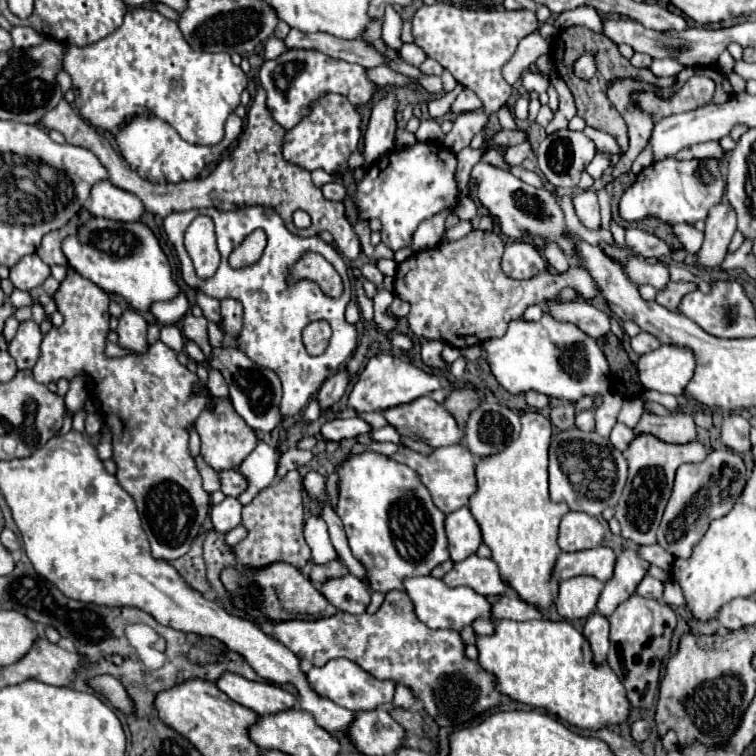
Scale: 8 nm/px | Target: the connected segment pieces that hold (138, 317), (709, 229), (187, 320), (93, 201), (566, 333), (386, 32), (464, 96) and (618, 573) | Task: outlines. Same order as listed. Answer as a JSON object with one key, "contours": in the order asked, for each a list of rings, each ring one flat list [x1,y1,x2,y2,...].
{"contours":[[[126,308,120,316,120,324,118,324,118,336,120,336,120,346,134,350,136,354,142,354,148,344,146,344,146,320,144,316,134,310,134,308]],[[720,202,710,208,706,218,706,238,698,252,698,262,704,268,720,266,728,254,728,244,736,232,736,212,728,202]],[[188,312,188,314,184,316,184,326,182,326,182,332,184,332,184,336,186,336,188,340,196,342,196,344,202,348,202,352,204,352,206,356,210,356,210,350,212,350,212,346,208,344,206,324,208,324,208,320,206,320,204,316,196,318,196,316,192,316,192,314]],[[106,180,94,184,90,192,88,210,94,216,120,220,120,222,136,222,144,214,144,206,140,198,136,198,134,194,126,190,112,186]],[[544,314,538,322,510,322,502,338,492,338,482,348,492,366,492,374,512,394,536,390,550,398,576,402,584,394,602,394,608,390,610,366,596,340,578,326,556,322,550,314]],[[386,6,386,14,384,14,384,26,382,26,382,38,388,46,392,46,394,50,400,50,402,40,400,40,400,28,402,28,402,18,396,14,396,10,392,6]],[[466,88,466,92,462,92,454,104,452,104,452,112,456,114,464,114,464,112,472,112,480,108,480,100,478,100,476,94,472,93,472,90]],[[626,546,616,556,614,576,604,584,596,610,610,616,622,602,626,602,646,576,650,564,638,556,638,546]]]}

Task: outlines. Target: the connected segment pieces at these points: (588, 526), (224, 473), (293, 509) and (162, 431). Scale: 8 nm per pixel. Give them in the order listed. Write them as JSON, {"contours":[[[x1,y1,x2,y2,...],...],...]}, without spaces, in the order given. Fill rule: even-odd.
{"contours":[[[568,512,560,522,558,546,564,552,596,548,602,544,602,540,604,540,602,524,584,512]],[[220,470,218,476,220,476,220,484,222,484,220,490,222,490,226,496,238,498,240,492,244,490,244,486,246,486,244,478,240,478,240,474,236,474,236,470]],[[298,470,288,472,278,484,262,490,248,506,242,508,242,524,248,536,232,546,236,562,242,568,266,568,274,562,286,562,294,568,304,568,310,560,310,548,302,536,304,510,302,510,302,484]],[[70,270,68,278,60,284,54,298,58,310,64,314,64,324,60,328,52,328,44,336,40,360,32,370,34,378,40,384,50,384,60,378,72,380,78,374,86,374,88,378,92,378,96,390,100,390,100,416,104,420,104,428,112,434,112,450,114,450,112,460,118,466,116,478,138,506,138,512,142,516,142,528,152,546,152,556,166,562,176,560,190,550,210,508,210,496,202,488,202,476,188,452,188,436,196,418,204,412,204,408,210,408,212,398,206,388,200,394,194,392,194,386,200,382,198,376,190,372,186,366,182,366,176,358,176,352,160,340,156,340,152,344,152,352,144,352,142,358,106,358,104,350,106,350,106,336,110,332,108,328,110,298,94,282]]]}

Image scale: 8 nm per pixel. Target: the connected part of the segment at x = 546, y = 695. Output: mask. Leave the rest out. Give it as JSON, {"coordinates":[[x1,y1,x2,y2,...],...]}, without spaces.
{"coordinates":[[498,620,494,636,478,636,478,652,480,666,498,676,498,690,512,700,544,708,584,730,602,730,630,720,632,706,624,684,606,662,594,662,588,640,566,620]]}

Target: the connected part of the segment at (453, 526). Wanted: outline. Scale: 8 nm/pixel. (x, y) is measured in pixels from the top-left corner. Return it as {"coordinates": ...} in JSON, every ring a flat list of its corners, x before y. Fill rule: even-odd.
{"coordinates":[[466,506,446,516,446,536,450,544,452,562,460,562,468,558,482,544,480,526]]}

